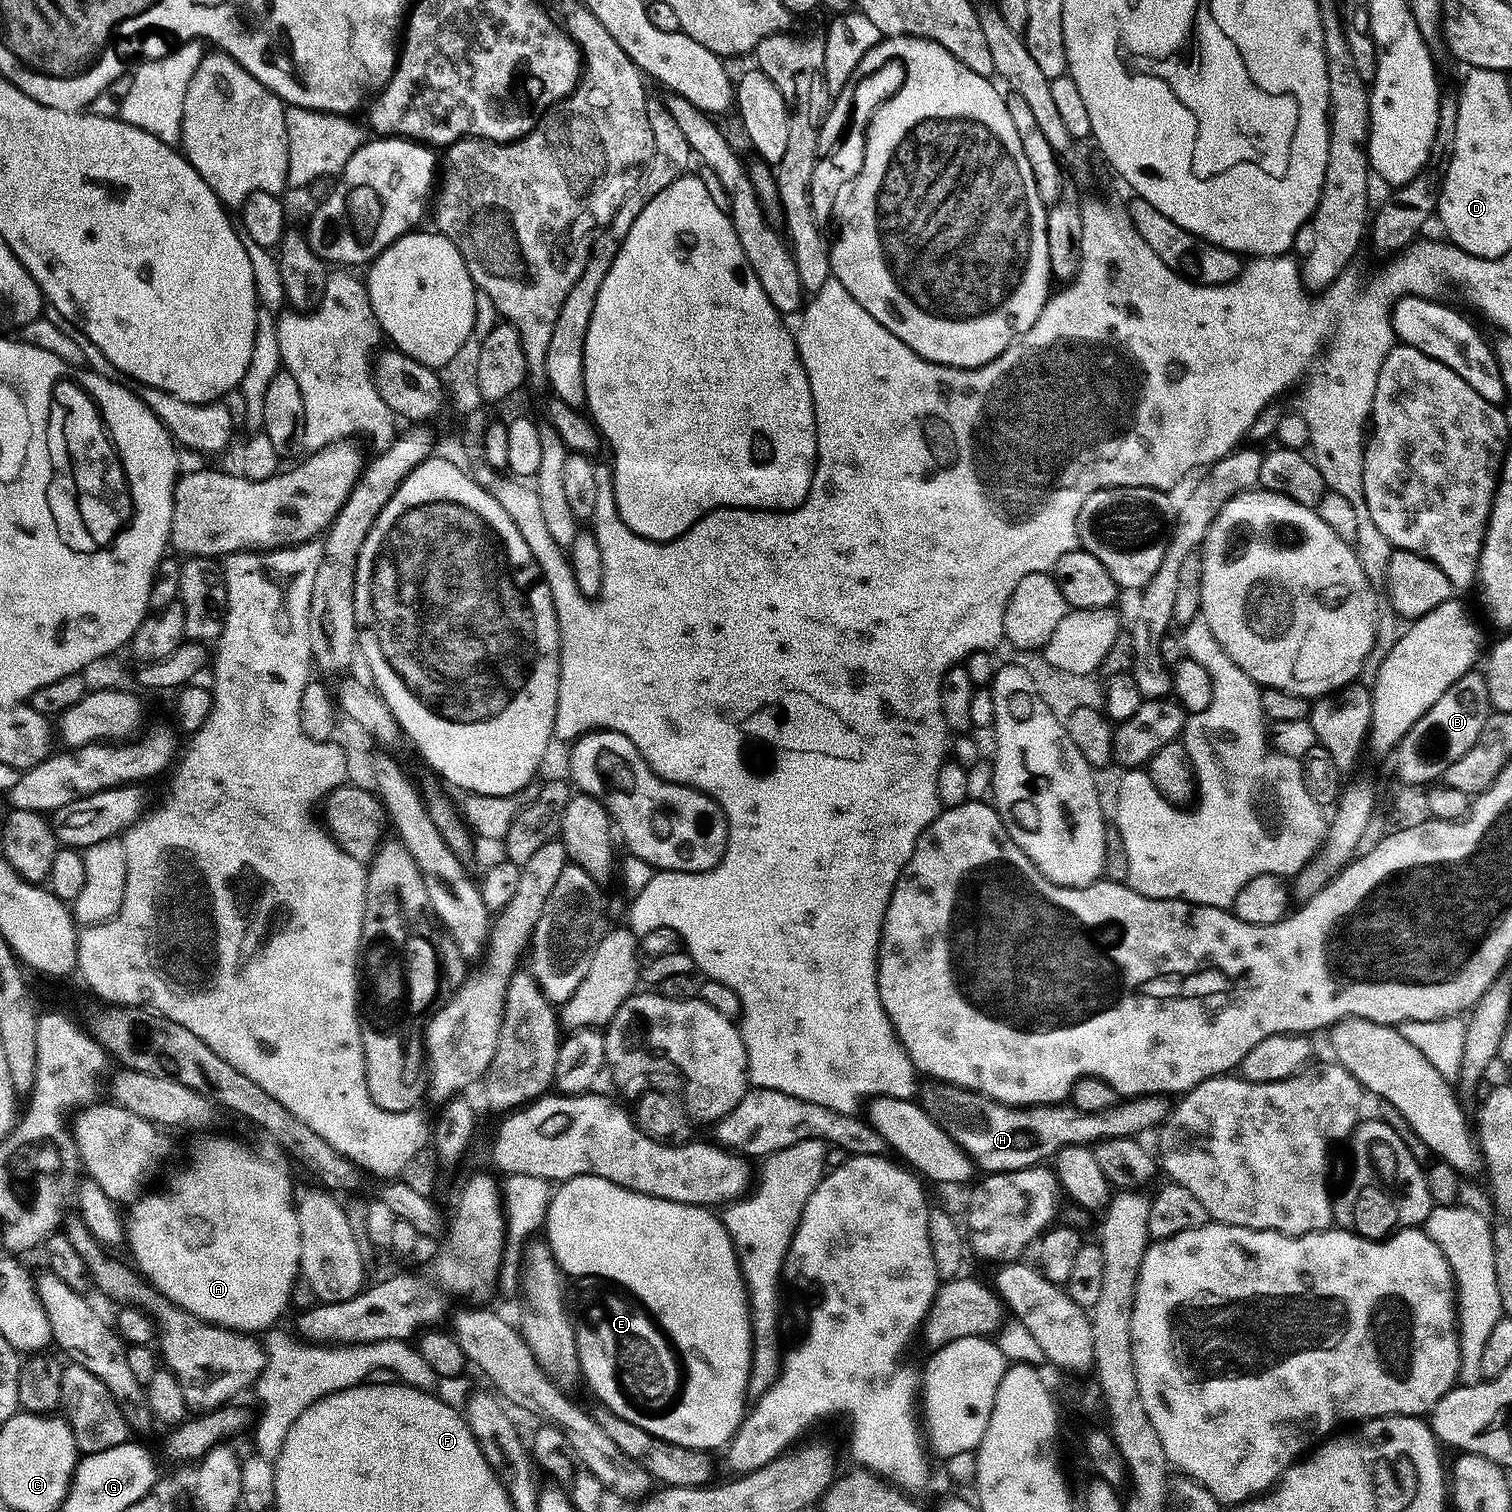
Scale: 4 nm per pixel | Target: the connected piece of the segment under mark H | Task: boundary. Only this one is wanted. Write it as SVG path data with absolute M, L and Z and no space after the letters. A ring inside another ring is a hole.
M928 1082L925 1088L923 1085L918 1096L922 1107L954 1138L957 1149L963 1155L965 1152L984 1172L1024 1172L1043 1160L1051 1161L1074 1143L1074 1112L1068 1106L1008 1108L965 1088L939 1082Z

